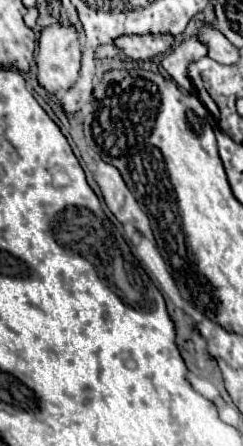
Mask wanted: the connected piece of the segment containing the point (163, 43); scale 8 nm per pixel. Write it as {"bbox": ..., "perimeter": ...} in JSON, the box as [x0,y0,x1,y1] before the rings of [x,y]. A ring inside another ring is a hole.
{"bbox":[113,35,175,61],"perimeter":[[[133,35],[133,37],[117,37],[113,45],[131,61],[145,61],[157,55],[167,53],[175,45],[175,37],[169,35]]]}

